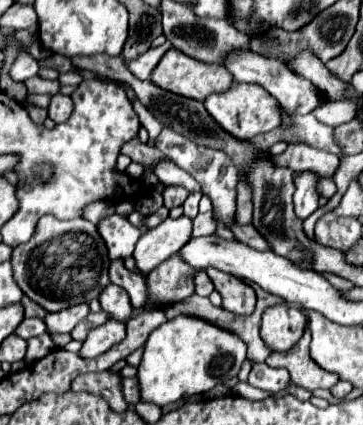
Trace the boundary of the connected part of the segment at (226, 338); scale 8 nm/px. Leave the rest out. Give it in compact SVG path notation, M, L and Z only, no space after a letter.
M177 316L173 320L167 320L149 334L143 346L143 358L137 366L139 400L157 404L161 408L181 398L203 394L217 384L223 384L229 378L237 376L245 360L245 352L247 350L241 338L205 320L191 316Z

